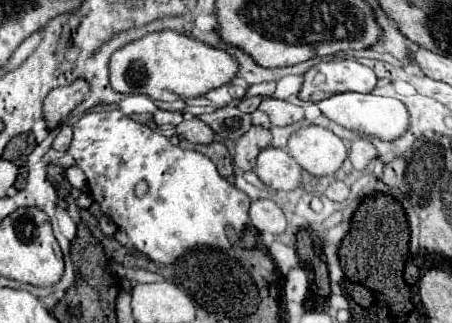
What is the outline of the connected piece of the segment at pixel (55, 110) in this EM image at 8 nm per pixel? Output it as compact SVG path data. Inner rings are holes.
M76 80L70 86L54 88L46 96L46 100L44 100L44 120L46 120L48 132L52 132L60 126L62 118L66 118L82 102L86 92L88 92L88 84L84 80Z

